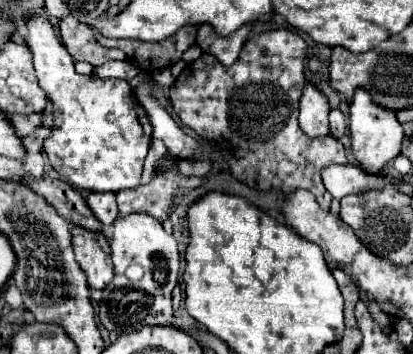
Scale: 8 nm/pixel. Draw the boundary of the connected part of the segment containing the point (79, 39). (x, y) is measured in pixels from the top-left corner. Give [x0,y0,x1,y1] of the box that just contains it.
[58,16,126,66]

